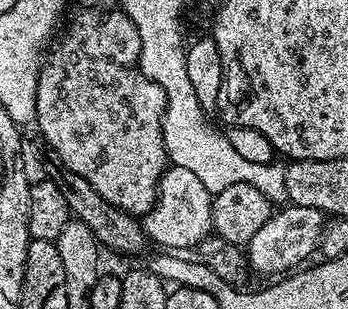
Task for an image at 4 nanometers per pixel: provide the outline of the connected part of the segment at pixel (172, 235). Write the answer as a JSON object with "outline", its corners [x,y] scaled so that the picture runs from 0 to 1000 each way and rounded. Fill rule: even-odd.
{"outline":[[[491,534],[457,579],[451,647],[434,680],[408,693],[411,751],[422,757],[425,783],[445,780],[480,812],[549,812],[609,764],[612,696],[606,693],[606,641],[612,628],[549,563],[532,540]],[[537,806],[537,809],[526,809]]]}

